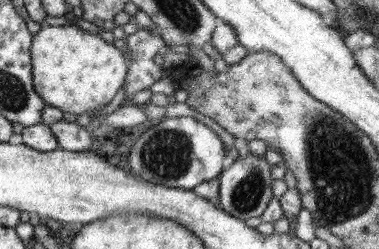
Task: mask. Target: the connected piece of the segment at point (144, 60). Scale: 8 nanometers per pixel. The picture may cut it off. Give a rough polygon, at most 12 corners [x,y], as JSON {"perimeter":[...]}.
{"perimeter":[[151,28],[124,41],[129,76],[125,98],[148,90],[164,76],[153,57],[167,44]]}

